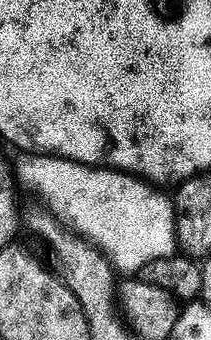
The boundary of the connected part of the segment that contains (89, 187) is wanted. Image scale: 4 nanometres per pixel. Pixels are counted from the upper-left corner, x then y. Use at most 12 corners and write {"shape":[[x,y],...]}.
{"shape":[[21,153],[17,173],[118,272],[178,254],[172,198],[127,171]]}

